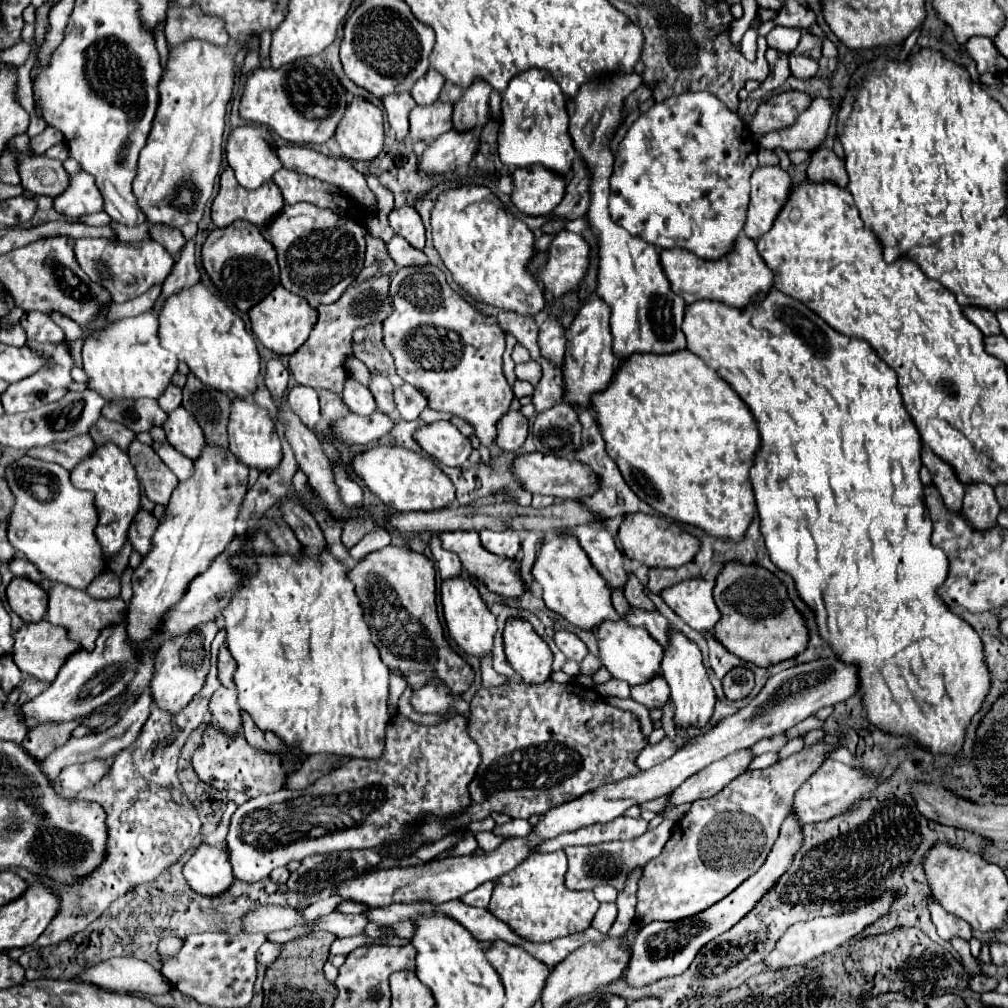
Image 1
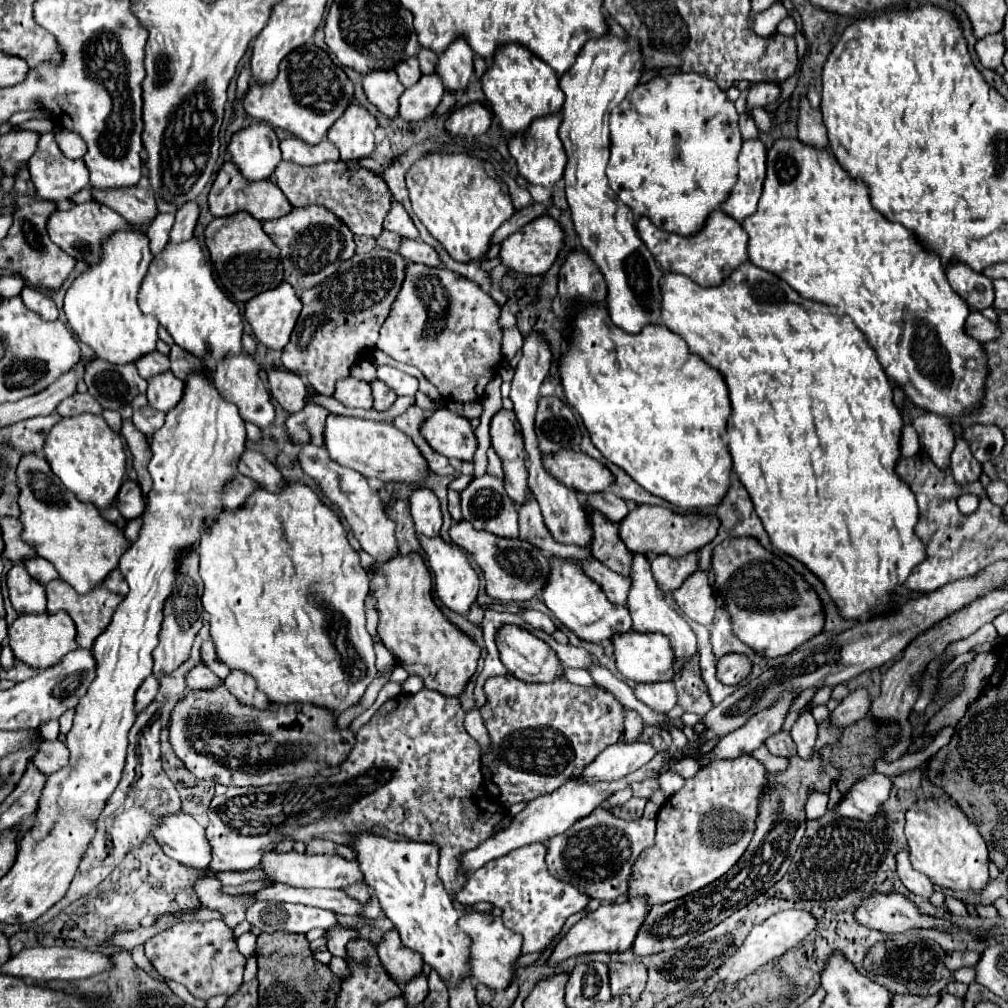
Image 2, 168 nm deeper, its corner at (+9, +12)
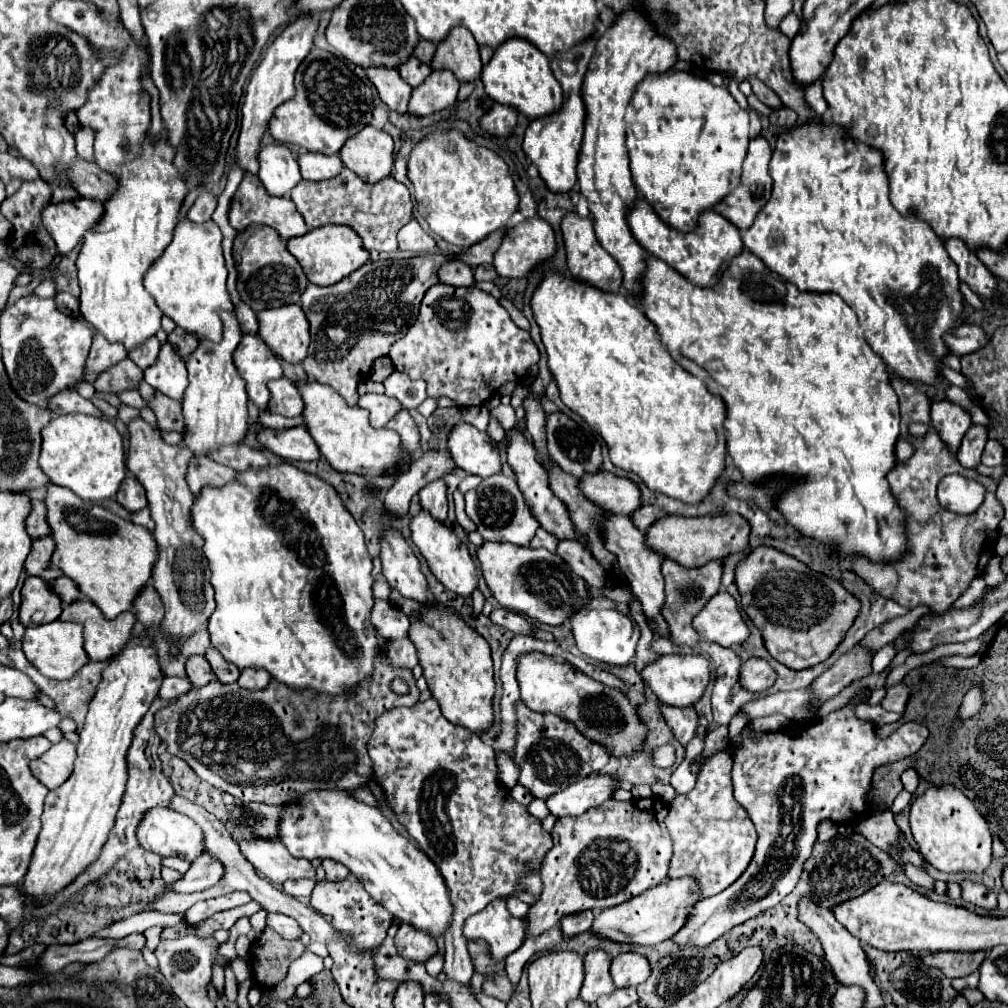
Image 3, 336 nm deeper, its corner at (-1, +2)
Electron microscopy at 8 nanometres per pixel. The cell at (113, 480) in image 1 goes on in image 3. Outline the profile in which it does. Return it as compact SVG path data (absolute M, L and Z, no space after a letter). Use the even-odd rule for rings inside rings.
M68 413L54 417L42 429L40 467L54 485L68 487L84 501L102 501L118 493L126 477L124 445L118 429L104 417Z

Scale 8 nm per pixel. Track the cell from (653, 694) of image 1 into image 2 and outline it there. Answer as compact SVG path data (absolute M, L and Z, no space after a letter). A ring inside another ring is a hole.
M670 681L662 683L638 683L634 695L656 713L668 713L676 705L676 689Z

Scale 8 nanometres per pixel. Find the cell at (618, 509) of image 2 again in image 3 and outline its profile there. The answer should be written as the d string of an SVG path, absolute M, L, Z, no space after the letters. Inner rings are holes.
M646 505L646 507L642 507L640 511L636 511L636 515L634 515L634 525L636 525L642 533L646 533L648 527L650 527L660 515L662 515L662 509L660 509L660 507L656 507L656 505Z

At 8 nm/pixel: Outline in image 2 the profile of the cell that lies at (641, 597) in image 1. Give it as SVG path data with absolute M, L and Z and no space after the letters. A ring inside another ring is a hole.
M592 509L588 511L592 515L592 529L594 529L594 547L592 547L594 557L612 571L629 577L634 553L630 553L628 547L618 537L618 525L610 523Z

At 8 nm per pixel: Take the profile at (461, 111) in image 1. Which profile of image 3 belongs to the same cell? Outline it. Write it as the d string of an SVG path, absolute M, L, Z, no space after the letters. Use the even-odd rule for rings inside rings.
M456 27L448 37L436 45L432 69L450 69L460 81L474 81L482 71L478 43L464 27Z

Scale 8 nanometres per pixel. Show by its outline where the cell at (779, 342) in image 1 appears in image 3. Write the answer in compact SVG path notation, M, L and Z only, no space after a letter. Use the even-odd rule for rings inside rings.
M746 249L730 261L730 265L724 269L722 277L718 279L718 283L714 287L698 287L698 285L690 283L686 277L682 277L676 269L672 269L670 265L660 261L658 257L648 255L646 271L644 271L644 277L642 277L640 285L642 285L642 291L640 291L640 297L638 295L634 297L634 303L652 321L652 325L656 327L656 333L660 335L662 345L668 349L672 359L678 365L682 365L688 373L692 373L700 379L704 379L704 375L706 375L708 391L722 397L722 401L726 405L726 421L724 421L726 451L728 451L732 463L742 471L744 479L750 481L750 483L756 483L756 481L764 481L764 479L768 479L776 473L788 475L788 477L794 477L794 479L800 477L800 483L796 487L792 487L788 493L780 495L780 499L776 501L776 507L782 513L784 521L790 527L794 527L802 537L816 539L822 545L832 545L842 553L864 555L872 561L890 561L890 559L898 559L898 555L904 555L904 549L906 549L906 537L904 537L906 513L896 505L896 501L894 501L894 497L888 489L888 481L884 479L888 469L892 465L896 465L894 443L900 435L898 397L890 389L890 383L888 383L890 379L888 379L888 371L886 371L884 361L866 343L862 327L858 325L858 319L856 319L854 311L842 301L842 297L836 295L836 293L800 291L794 283L790 283L784 277L780 277L778 273L774 273L770 267L764 265L762 259L758 259L754 253L750 253Z

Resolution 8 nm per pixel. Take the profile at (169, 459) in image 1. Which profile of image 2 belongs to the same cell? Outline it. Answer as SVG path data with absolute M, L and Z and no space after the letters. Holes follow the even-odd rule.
M142 407L140 411L134 411L132 421L134 421L136 429L142 431L150 439L164 425L164 413L154 411L152 407Z

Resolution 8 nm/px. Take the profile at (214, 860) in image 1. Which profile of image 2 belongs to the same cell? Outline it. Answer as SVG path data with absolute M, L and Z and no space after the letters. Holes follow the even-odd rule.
M178 813L172 817L166 817L162 821L162 827L154 829L154 837L158 839L160 847L166 851L166 855L174 861L178 861L184 867L192 867L192 869L208 869L210 861L212 861L212 845L206 839L206 831L204 827L186 813Z

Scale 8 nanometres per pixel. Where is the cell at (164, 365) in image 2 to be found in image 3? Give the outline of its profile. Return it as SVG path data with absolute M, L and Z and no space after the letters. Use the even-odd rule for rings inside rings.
M150 337L150 339L146 339L142 345L130 349L128 357L130 357L140 369L146 369L148 365L152 365L152 363L156 361L158 351L160 351L160 343L158 343L158 339L156 339L156 337Z

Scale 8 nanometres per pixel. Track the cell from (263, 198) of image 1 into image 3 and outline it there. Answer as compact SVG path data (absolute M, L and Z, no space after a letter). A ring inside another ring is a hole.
M244 175L234 199L232 199L232 207L228 213L230 225L236 231L244 231L248 225L258 223L258 225L270 225L274 227L282 239L292 239L292 237L300 237L304 233L308 233L308 227L302 219L302 215L296 211L296 205L288 199L288 197L272 197L266 193L264 185L260 183L260 179L256 175Z

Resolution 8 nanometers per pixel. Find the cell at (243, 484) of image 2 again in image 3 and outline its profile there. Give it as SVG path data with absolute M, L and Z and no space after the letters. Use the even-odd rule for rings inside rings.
M192 457L188 461L188 473L186 473L186 481L188 487L194 495L198 495L198 489L202 489L204 485L212 485L212 487L220 487L228 481L232 481L236 475L234 469L228 469L226 465L220 465L208 457Z

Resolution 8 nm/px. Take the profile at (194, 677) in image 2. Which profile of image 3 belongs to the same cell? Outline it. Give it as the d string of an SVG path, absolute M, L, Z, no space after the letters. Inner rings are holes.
M190 655L188 661L186 661L186 675L190 679L190 683L194 687L200 687L200 685L206 685L208 681L216 679L208 659L204 655Z

